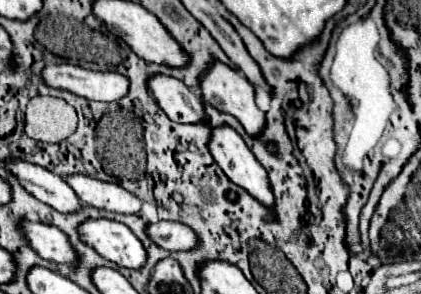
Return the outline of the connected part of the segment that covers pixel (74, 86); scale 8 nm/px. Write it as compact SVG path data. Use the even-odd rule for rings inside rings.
M47 63L41 79L47 87L63 89L89 101L119 101L129 89L127 79L119 73L89 71L71 63Z

